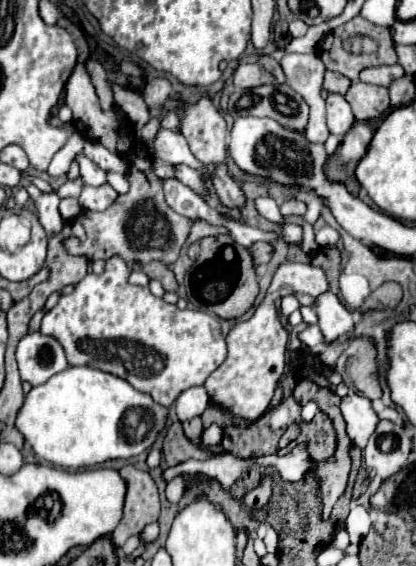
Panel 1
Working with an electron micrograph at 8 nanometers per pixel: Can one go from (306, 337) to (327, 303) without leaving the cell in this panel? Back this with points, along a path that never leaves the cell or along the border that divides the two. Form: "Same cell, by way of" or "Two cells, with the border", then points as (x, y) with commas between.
Two cells, with the border (318, 324), (318, 326), (321, 328), (321, 331), (323, 332), (324, 339), (330, 344)

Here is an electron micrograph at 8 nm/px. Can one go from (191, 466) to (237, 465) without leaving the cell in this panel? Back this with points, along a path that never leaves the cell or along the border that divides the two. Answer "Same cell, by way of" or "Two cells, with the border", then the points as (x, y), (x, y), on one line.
Same cell, by way of (214, 465)

